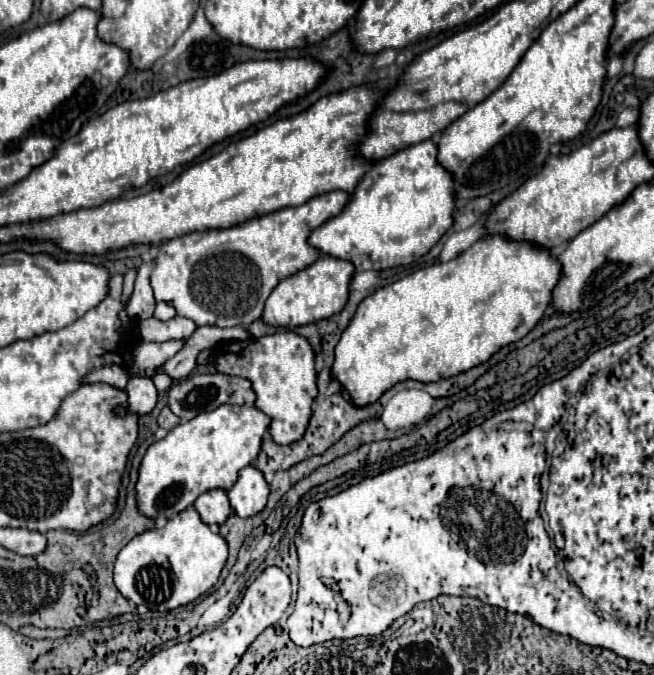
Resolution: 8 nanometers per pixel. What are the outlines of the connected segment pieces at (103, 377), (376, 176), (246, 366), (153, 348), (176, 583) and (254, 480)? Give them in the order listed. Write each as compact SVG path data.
M109 365L109 367L103 367L91 375L87 375L87 379L83 379L83 383L91 383L91 381L101 381L101 383L107 383L111 387L117 387L117 389L123 389L125 383L127 383L127 371L123 367L117 367L117 365Z
M433 139L409 145L377 161L351 195L341 215L315 229L309 243L321 249L323 255L351 261L357 273L413 263L453 225L457 203L453 173L437 163L437 145Z
M291 331L275 333L259 339L227 343L223 349L239 351L219 351L215 357L215 369L227 375L239 375L251 379L253 391L257 393L255 407L271 417L271 437L279 445L291 445L305 435L311 419L311 407L317 397L317 373L315 373L315 353L307 339Z
M171 339L163 343L139 343L135 347L135 363L129 367L129 373L151 377L157 367L161 367L185 345L185 341L187 339Z
M193 507L171 517L161 529L147 529L133 537L117 555L115 585L121 595L151 611L167 613L209 591L227 561L227 541L209 529Z
M247 465L239 471L239 479L233 489L227 491L229 499L233 499L233 509L239 517L257 515L269 497L269 485L263 479L263 473L253 465Z

